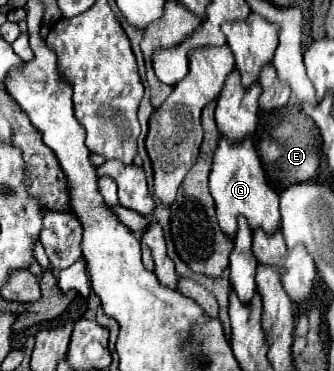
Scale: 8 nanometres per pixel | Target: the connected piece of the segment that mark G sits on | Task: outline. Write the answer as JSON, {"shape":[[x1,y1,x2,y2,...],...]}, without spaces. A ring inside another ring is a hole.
{"shape":[[219,139,213,157,213,179,209,175,209,191,215,199,219,227,229,239,237,233,239,217,247,219,251,231,263,229,267,235,273,235,279,229,279,195,269,187,251,139,241,145,229,145,225,139]]}

